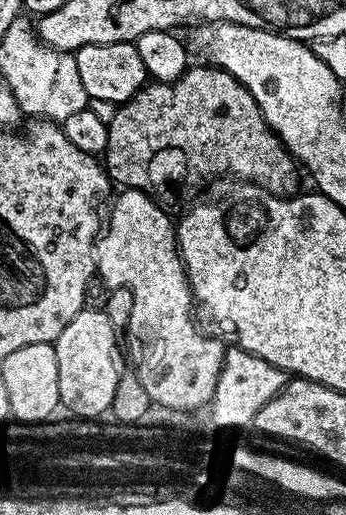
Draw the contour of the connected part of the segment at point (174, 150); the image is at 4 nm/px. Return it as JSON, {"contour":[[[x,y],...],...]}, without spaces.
{"contour":[[[213,66],[198,67],[202,68],[187,67],[186,73],[179,80],[174,80],[171,84],[147,83],[141,92],[137,92],[131,100],[127,100],[125,104],[116,108],[115,116],[110,124],[108,124],[108,146],[104,153],[104,167],[110,175],[111,181],[115,185],[122,184],[118,186],[139,188],[141,192],[158,194],[161,188],[166,188],[169,184],[178,184],[181,180],[188,179],[189,176],[198,175],[200,179],[206,180],[205,182],[210,182],[215,178],[222,178],[229,174],[231,177],[252,182],[256,186],[260,186],[277,196],[295,195],[299,191],[298,172],[300,173],[300,165],[295,160],[293,154],[290,153],[290,150],[283,146],[282,140],[268,126],[268,122],[264,118],[256,98],[252,98],[249,90],[235,76],[228,74],[224,69]]]}

